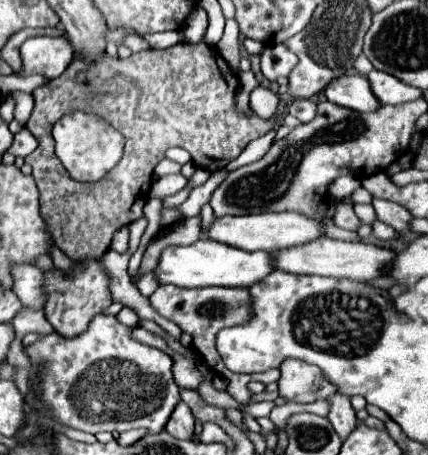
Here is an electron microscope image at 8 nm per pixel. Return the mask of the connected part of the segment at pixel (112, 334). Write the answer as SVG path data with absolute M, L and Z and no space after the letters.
M97 314L89 328L77 338L63 338L57 334L47 334L35 344L27 346L33 368L41 370L41 384L37 388L39 398L49 406L51 416L69 428L77 428L89 434L97 432L127 432L133 428L147 428L149 432L161 432L169 420L173 408L177 406L179 386L173 380L171 364L173 360L165 352L141 344L131 338L129 326L123 326L117 316Z

